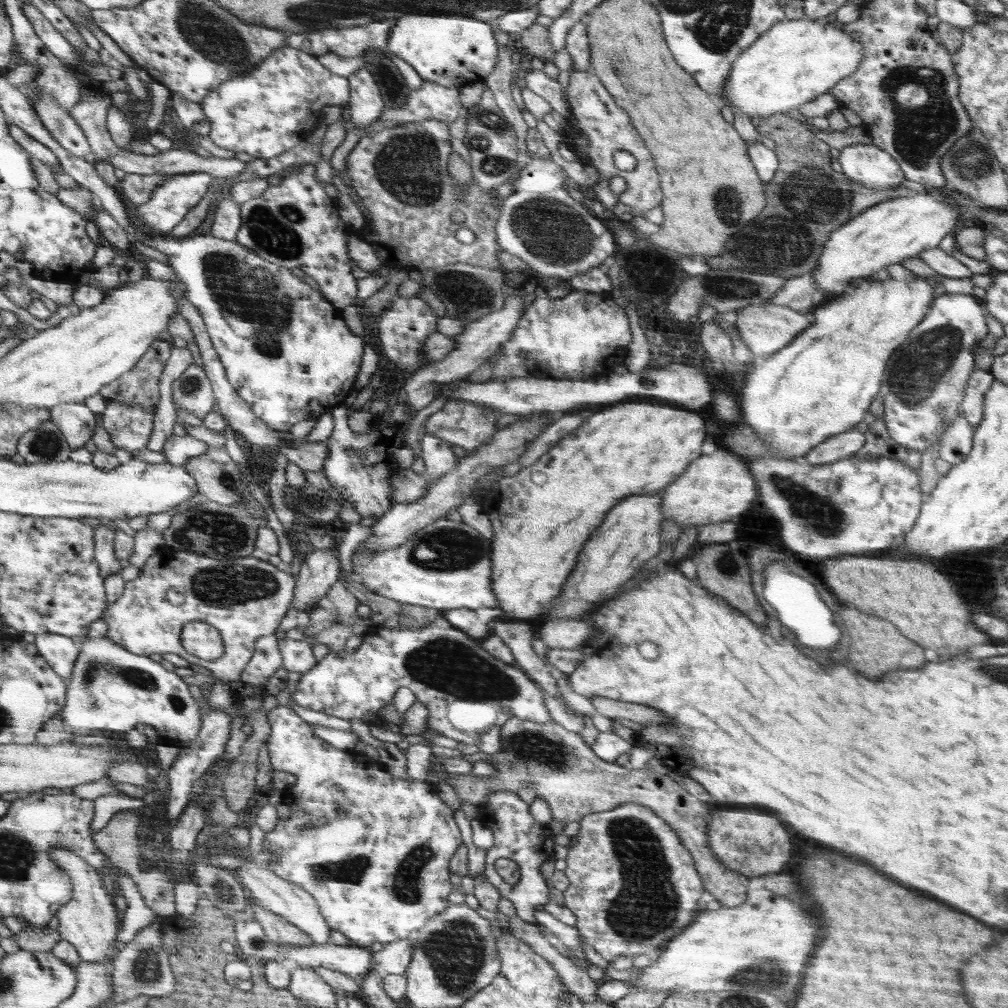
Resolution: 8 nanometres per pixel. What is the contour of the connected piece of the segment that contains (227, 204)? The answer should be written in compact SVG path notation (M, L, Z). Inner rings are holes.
M225 195L217 207L210 234L222 240L234 241L241 226L241 207Z

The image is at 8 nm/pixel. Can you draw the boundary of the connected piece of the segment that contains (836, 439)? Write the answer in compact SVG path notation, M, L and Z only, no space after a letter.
M857 428L828 437L805 454L808 464L832 464L850 458L864 446L865 434Z

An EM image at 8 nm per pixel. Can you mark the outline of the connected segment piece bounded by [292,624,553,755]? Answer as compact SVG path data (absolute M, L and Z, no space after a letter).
M422 626L422 628L397 627L380 628L377 634L365 635L362 644L353 654L340 652L328 654L314 668L302 673L300 681L292 687L292 700L298 706L311 708L330 716L352 720L362 720L362 716L371 712L375 719L367 723L376 725L376 714L383 706L390 704L398 689L409 689L415 700L428 709L426 730L464 742L475 744L480 752L488 755L503 751L501 730L507 720L515 717L548 724L552 715L544 706L544 692L522 672L518 666L506 664L496 659L483 648L481 640L468 636L462 630L452 626Z

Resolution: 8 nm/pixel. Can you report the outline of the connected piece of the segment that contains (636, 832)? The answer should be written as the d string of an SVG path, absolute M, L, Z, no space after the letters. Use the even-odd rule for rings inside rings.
M640 803L619 804L618 807L612 810L585 816L579 821L579 824L580 828L577 840L575 840L575 844L567 852L567 857L565 858L567 866L564 869L564 874L568 877L569 887L563 891L566 908L570 908L576 915L576 928L579 930L579 934L588 945L608 962L619 956L634 958L639 954L646 954L645 952L660 954L667 945L667 942L672 940L673 936L679 935L680 930L686 928L692 922L692 914L699 912L697 903L704 891L703 882L695 867L695 862L690 851L682 844L680 837L663 817L659 817L651 808Z

